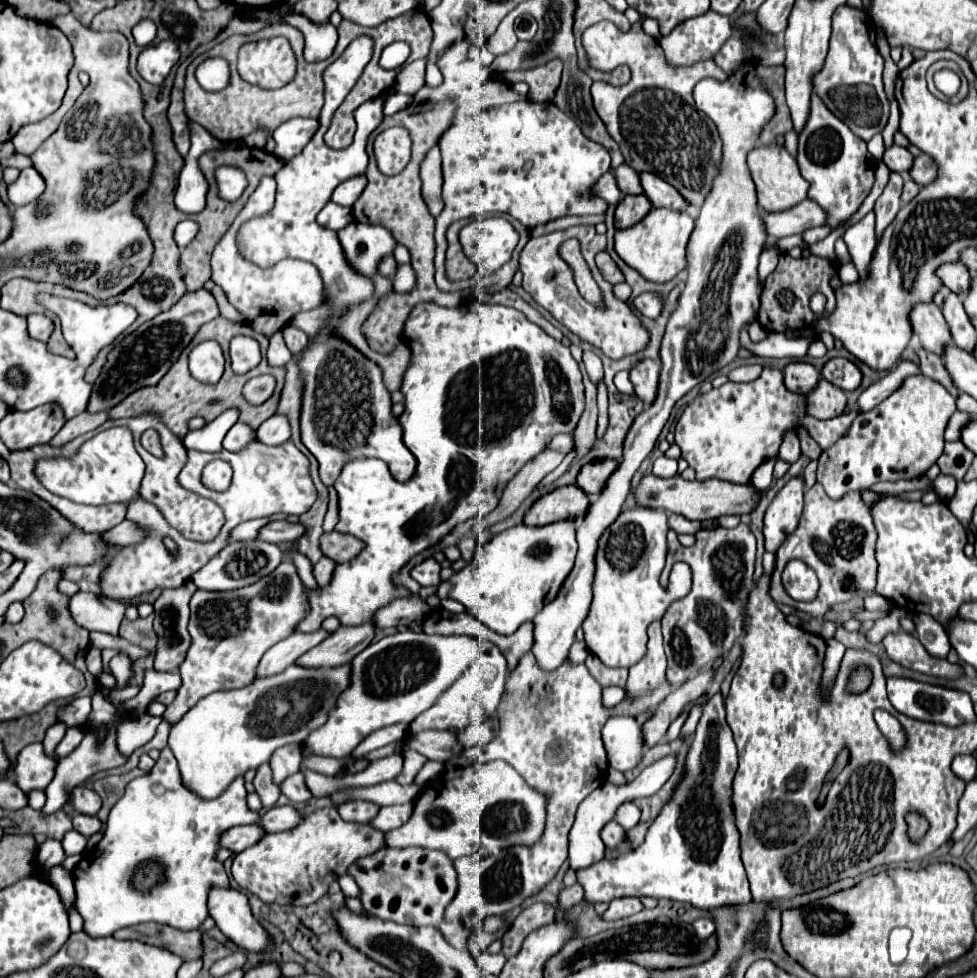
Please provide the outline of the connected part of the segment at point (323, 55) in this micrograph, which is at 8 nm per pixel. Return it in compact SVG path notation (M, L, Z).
M287 16L287 24L299 28L305 36L305 60L319 62L327 60L337 46L337 30L333 24L313 24L305 16Z

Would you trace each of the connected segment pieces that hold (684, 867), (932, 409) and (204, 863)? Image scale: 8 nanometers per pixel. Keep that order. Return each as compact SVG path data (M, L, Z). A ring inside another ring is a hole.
M721 692L713 694L705 706L701 720L697 724L697 734L691 742L691 748L685 758L683 776L671 792L669 802L661 808L655 824L647 832L647 840L617 858L603 858L589 868L577 872L577 882L583 886L583 900L585 902L601 902L613 900L623 896L651 896L651 898L665 898L683 904L691 904L703 910L725 906L725 904L745 904L751 900L749 882L743 870L741 854L739 854L739 830L735 826L735 812L733 812L733 776L737 770L737 748L733 742L731 728L725 720L725 704Z
M923 374L907 376L899 390L867 414L859 414L847 434L821 454L817 482L823 484L827 496L837 500L851 490L863 492L877 482L921 476L943 454L943 432L955 410L955 398L939 382Z
M163 748L153 770L127 784L125 794L109 812L109 818L105 824L105 838L99 842L95 850L83 856L83 860L77 864L73 872L77 910L85 922L83 930L93 938L111 936L119 928L135 926L141 922L169 924L179 930L197 930L201 922L209 916L207 894L211 886L223 886L223 888L229 886L223 864L215 860L215 852L219 850L219 834L233 826L257 824L259 820L259 812L253 812L247 806L247 800L245 800L247 792L243 782L245 782L243 778L235 778L235 782L231 782L231 786L227 786L225 794L219 794L219 798L201 800L193 790L187 790L187 786L183 786L175 756L171 754L169 748ZM151 862L157 862L161 866L163 886L151 888L151 890L137 890L133 886L135 870Z

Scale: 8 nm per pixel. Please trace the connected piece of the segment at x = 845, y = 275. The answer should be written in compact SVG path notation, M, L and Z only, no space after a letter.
M851 262L841 264L837 272L839 272L839 278L841 278L841 282L843 282L843 284L851 284L851 282L857 282L857 280L859 280L858 271Z

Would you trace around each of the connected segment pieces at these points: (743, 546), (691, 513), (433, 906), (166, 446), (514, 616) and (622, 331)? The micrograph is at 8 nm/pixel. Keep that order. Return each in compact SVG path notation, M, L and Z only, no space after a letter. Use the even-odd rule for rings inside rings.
M739 524L735 528L711 528L711 530L699 530L697 542L691 548L685 548L679 544L676 532L669 530L669 552L667 552L667 564L660 576L660 584L666 587L671 572L671 566L675 562L689 564L693 572L693 588L685 598L675 600L667 612L661 618L661 630L663 630L663 646L667 654L667 682L675 688L675 684L683 684L687 678L693 678L699 672L705 672L713 666L715 658L727 656L735 640L743 632L743 620L741 620L741 608L745 602L745 596L755 586L753 582L753 566L755 566L755 536L749 530L747 524Z
M647 474L635 486L633 498L635 498L637 506L663 508L671 514L681 514L687 520L701 522L701 520L709 520L709 518L719 518L723 514L749 514L759 504L761 492L747 484L731 484L731 482L723 482L717 478L709 478L703 482L699 482L699 480L687 482L681 476L659 478L655 474Z
M385 846L383 850L377 850L375 854L367 858L359 858L359 862L347 868L347 874L357 882L361 890L359 900L369 914L379 916L383 920L409 924L409 926L437 926L437 922L445 914L445 908L449 906L449 902L455 898L455 892L457 892L457 872L453 868L453 862L447 858L447 854L439 850L427 850L427 848L415 848L415 846L411 848Z
M143 414L143 416L127 418L127 420L125 420L125 418L123 418L123 420L107 420L107 422L103 424L103 428L111 428L111 426L117 426L117 424L119 424L119 426L127 426L127 428L133 432L135 448L137 448L137 452L141 454L141 458L143 458L143 462L146 464L145 478L143 478L143 484L141 484L141 498L147 500L147 502L151 502L151 504L155 504L155 506L161 510L163 518L167 518L167 522L169 522L175 530L179 530L185 538L195 540L195 542L211 542L211 540L219 534L219 530L221 530L221 526L223 526L223 522L225 522L225 516L223 516L221 508L219 508L215 502L211 502L211 500L207 500L207 498L201 498L201 496L197 496L195 492L189 492L189 490L185 490L183 486L179 486L177 476L179 476L179 472L181 472L181 468L185 466L185 460L187 460L187 452L185 452L183 440L181 440L179 436L171 434L171 430L169 430L165 424L161 424L159 418L153 416L153 414ZM147 428L155 428L155 430L159 432L161 444L163 444L163 450L165 450L165 458L155 458L155 456L151 456L151 454L139 444L139 438L141 438L141 434L143 434Z
M575 520L553 522L551 526L511 526L495 534L487 544L477 546L473 560L447 582L439 584L437 596L441 600L453 598L461 602L495 632L513 634L557 596L563 580L573 568L575 554Z
M573 226L573 228L561 230L561 232L551 232L541 238L531 238L519 256L519 268L523 272L521 286L523 286L523 290L527 290L533 296L533 300L539 306L549 310L553 314L553 318L557 318L561 324L565 324L573 334L577 334L581 340L593 344L595 348L599 348L605 356L619 360L627 354L635 354L635 352L643 350L649 342L649 334L641 326L639 318L629 310L629 306L623 300L617 300L613 296L613 286L607 280L603 280L599 268L595 266L595 254L601 250L605 250L605 236L599 236L593 226ZM567 238L579 238L581 252L591 268L595 282L601 288L603 304L605 304L603 308L597 308L597 306L589 304L585 298L581 298L579 290L573 282L571 268L559 256L559 246Z

